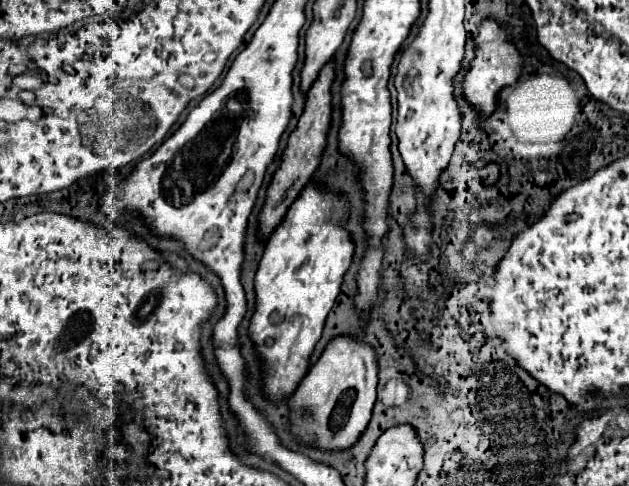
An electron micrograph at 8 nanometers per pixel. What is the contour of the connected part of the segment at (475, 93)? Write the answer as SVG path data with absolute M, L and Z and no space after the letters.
M486 19L480 25L480 33L476 37L476 57L472 61L472 67L464 79L464 95L466 99L482 113L490 115L496 109L496 95L504 85L516 83L520 75L520 57L516 47L510 43L510 37L504 29L500 29L492 19Z

